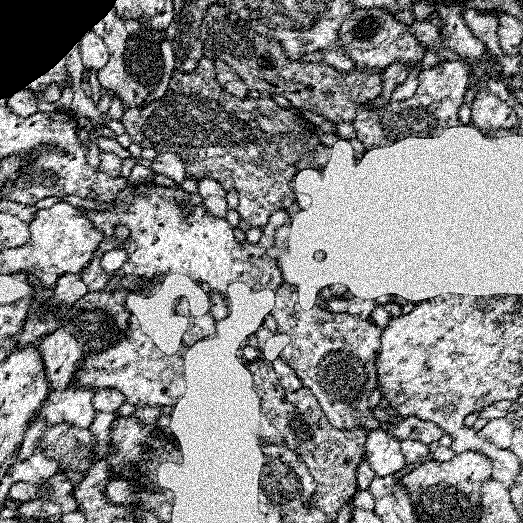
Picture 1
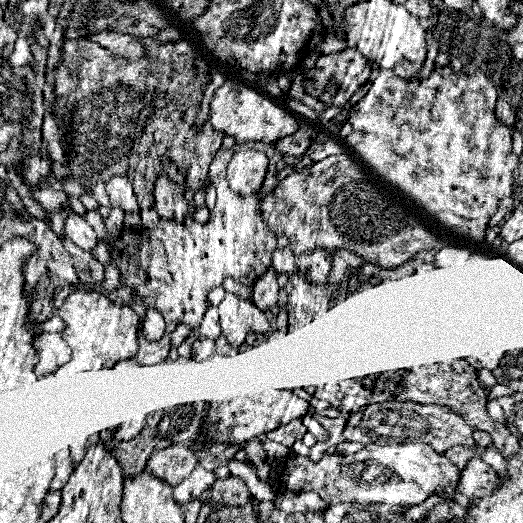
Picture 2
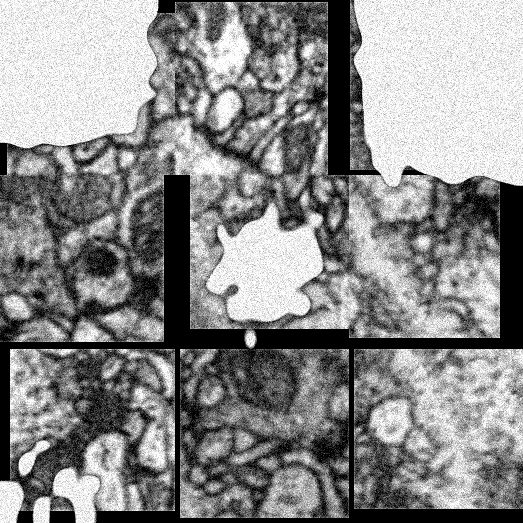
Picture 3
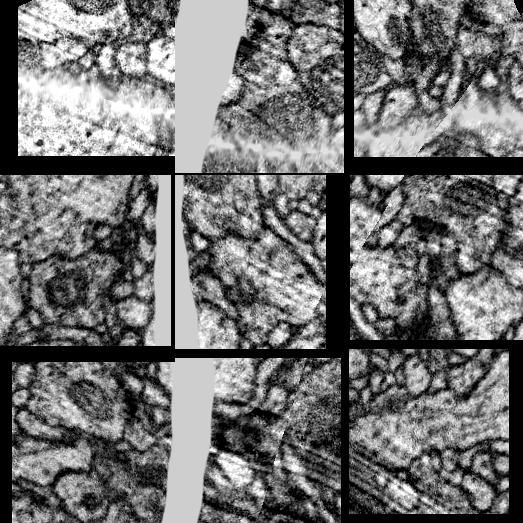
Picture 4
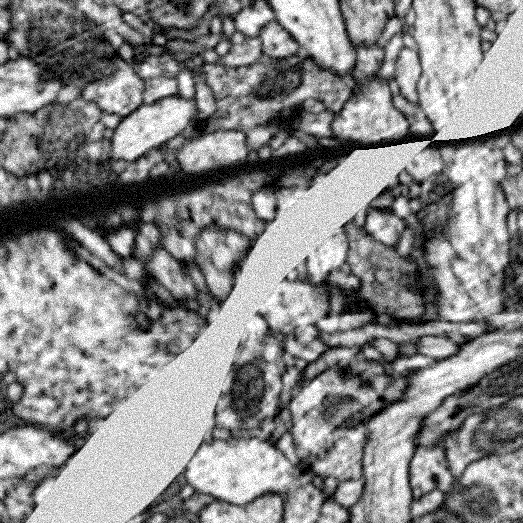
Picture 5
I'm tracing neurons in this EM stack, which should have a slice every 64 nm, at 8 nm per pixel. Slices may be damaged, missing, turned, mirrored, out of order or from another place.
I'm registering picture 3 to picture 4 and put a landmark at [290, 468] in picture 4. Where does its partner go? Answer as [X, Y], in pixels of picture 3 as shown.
[332, 364]

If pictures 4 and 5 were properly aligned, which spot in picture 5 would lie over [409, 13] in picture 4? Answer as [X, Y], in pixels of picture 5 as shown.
[37, 54]

